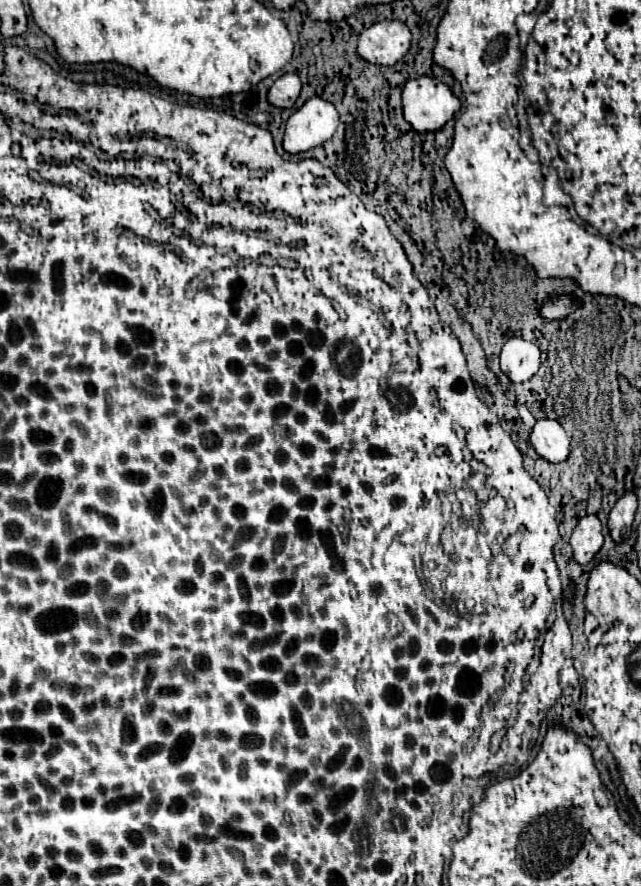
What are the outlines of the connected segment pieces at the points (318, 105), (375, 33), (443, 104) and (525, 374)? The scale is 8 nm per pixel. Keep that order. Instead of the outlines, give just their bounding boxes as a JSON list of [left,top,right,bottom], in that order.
[[283,97,339,155],[357,21,411,65],[403,77,461,133],[501,339,539,383]]

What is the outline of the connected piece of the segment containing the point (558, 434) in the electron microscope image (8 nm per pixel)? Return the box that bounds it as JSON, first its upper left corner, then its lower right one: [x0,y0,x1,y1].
[531,419,569,463]

